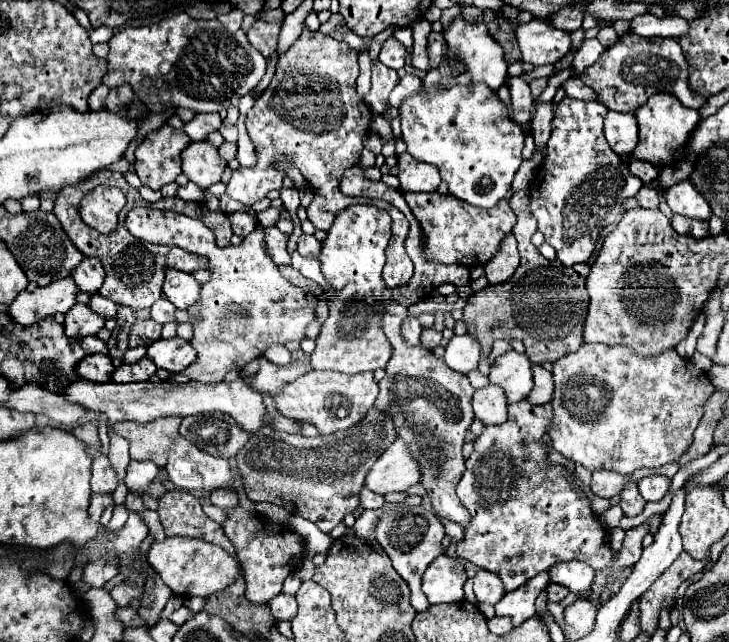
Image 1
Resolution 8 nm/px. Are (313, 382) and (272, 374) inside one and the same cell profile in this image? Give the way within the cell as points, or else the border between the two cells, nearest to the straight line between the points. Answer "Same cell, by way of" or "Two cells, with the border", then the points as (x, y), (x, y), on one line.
Two cells, with the border (272, 396), (279, 393), (285, 384), (295, 381), (298, 377), (311, 373), (313, 370)

